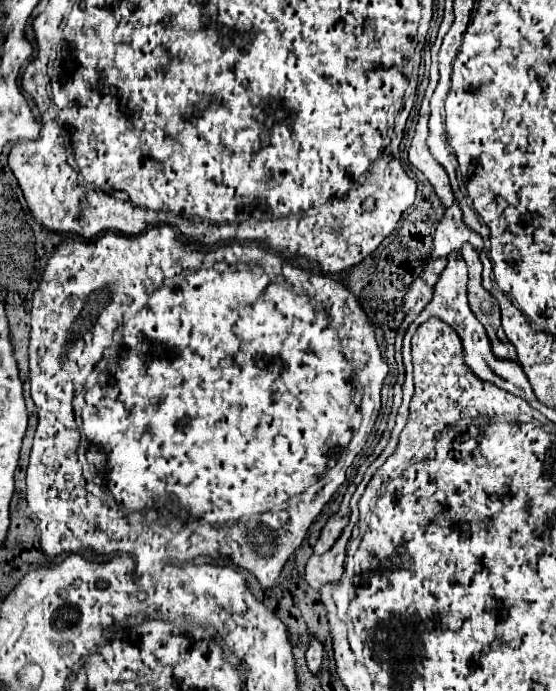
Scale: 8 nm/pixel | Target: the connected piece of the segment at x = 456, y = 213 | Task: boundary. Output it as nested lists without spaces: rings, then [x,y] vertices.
[[[454,199],[454,203],[444,211],[444,217],[438,221],[432,257],[448,257],[452,251],[460,251],[464,243],[472,243],[478,251],[482,249],[482,237],[464,223],[460,203]]]

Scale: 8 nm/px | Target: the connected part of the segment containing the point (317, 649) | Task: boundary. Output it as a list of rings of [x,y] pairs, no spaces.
[[[314,637],[314,639],[310,641],[308,651],[306,651],[306,663],[308,663],[310,671],[318,673],[318,669],[320,669],[320,661],[322,661],[322,655],[324,655],[324,645],[322,645],[322,641],[320,641],[318,637]]]

